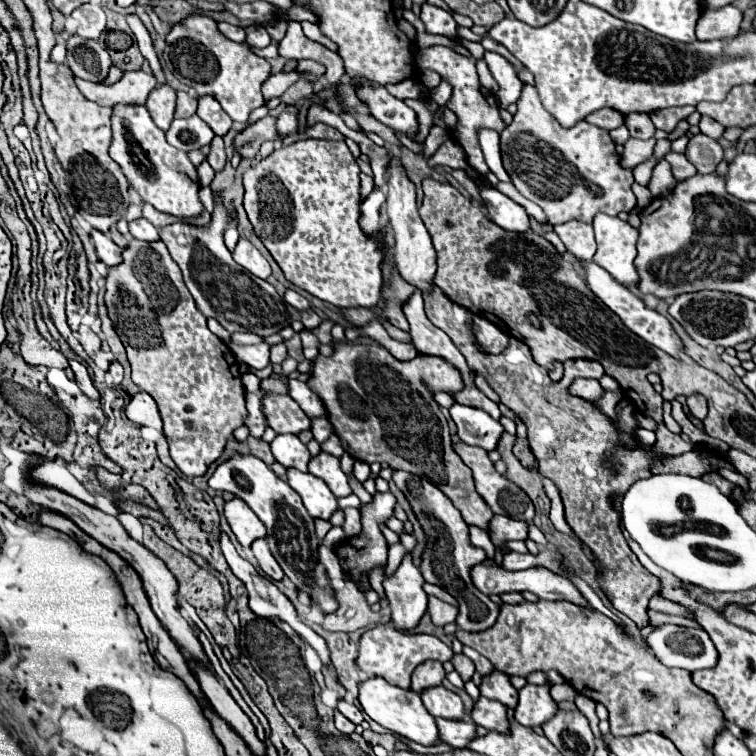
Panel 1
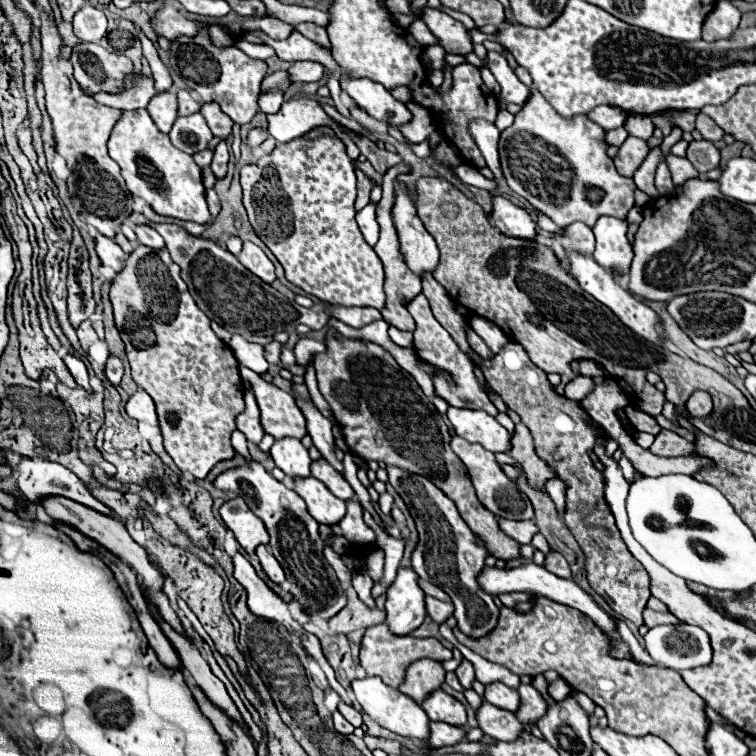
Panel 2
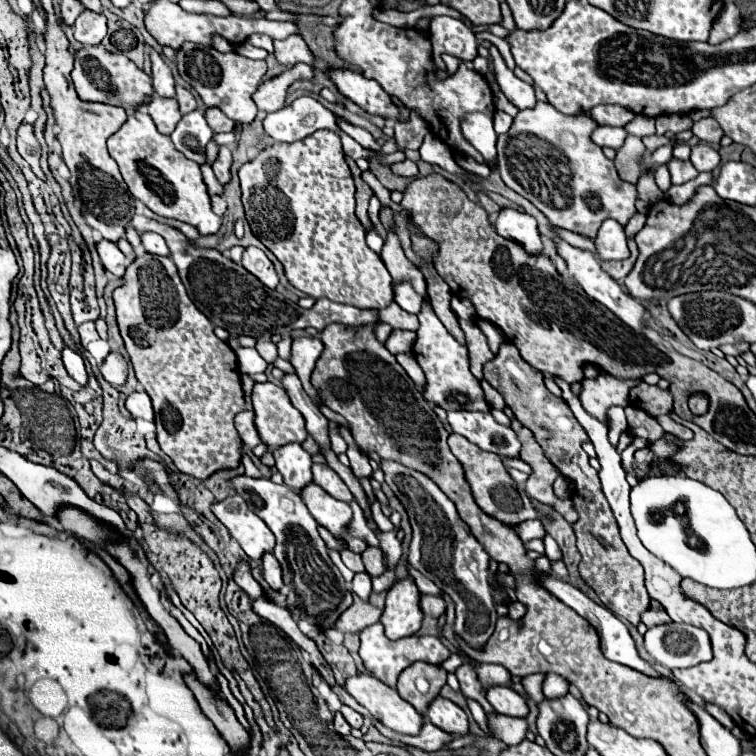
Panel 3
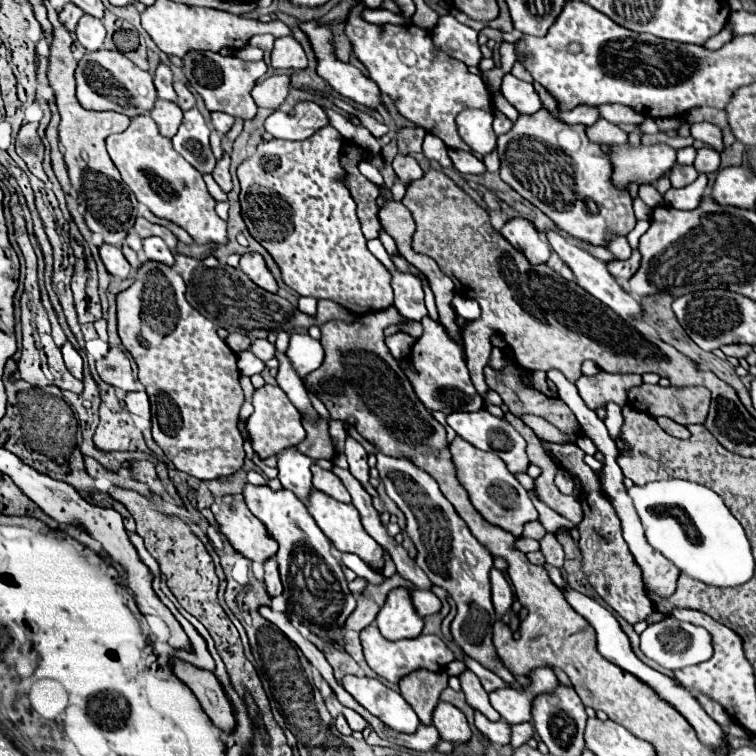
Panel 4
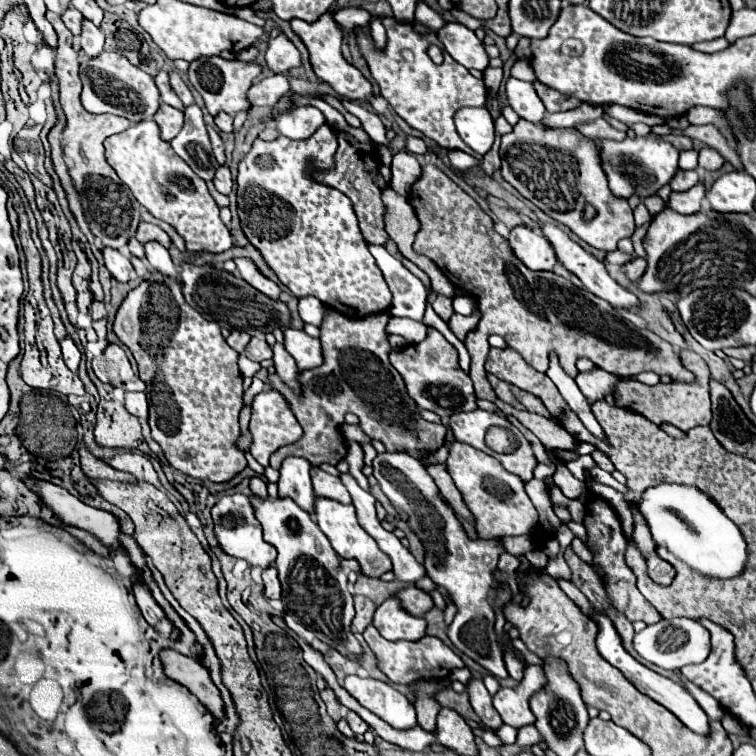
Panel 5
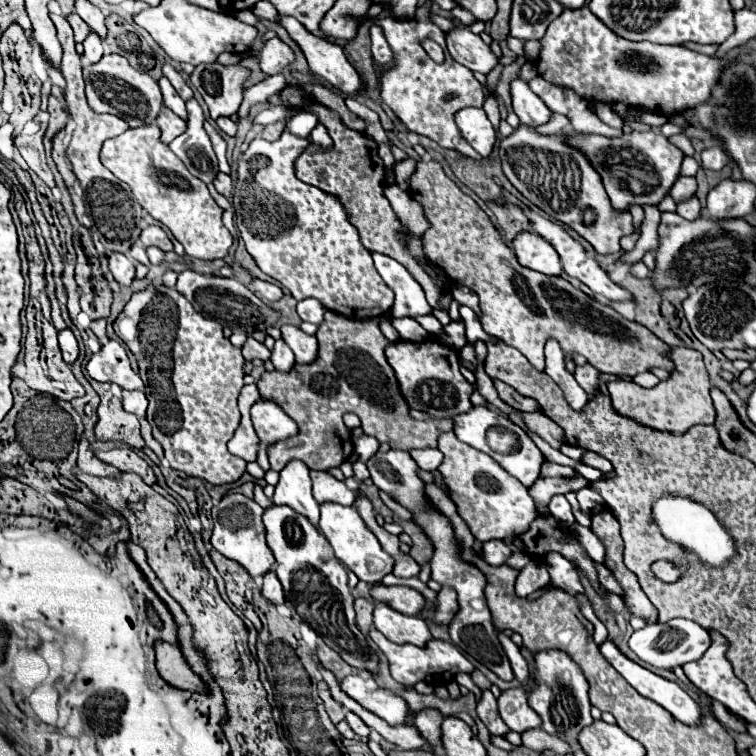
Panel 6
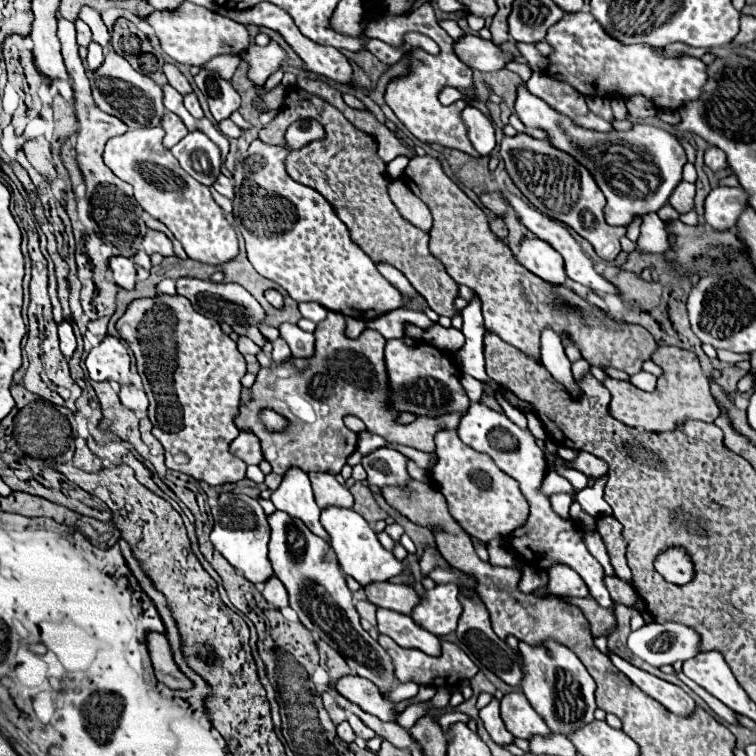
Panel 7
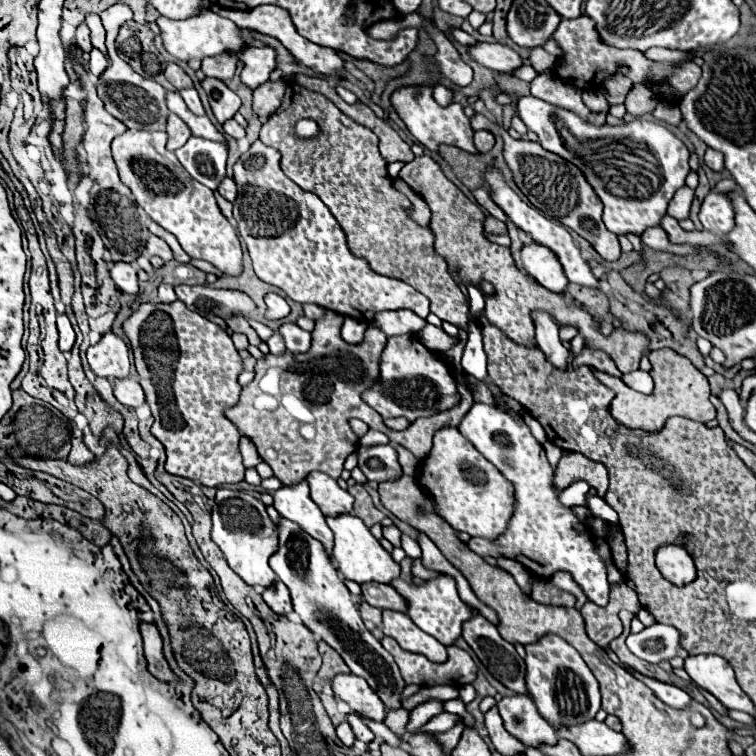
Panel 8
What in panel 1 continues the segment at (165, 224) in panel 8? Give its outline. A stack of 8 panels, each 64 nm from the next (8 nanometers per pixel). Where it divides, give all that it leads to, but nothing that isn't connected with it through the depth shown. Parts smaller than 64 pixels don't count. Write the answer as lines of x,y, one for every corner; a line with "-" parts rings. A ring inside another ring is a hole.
114,106
110,156
120,164
128,184
156,210
178,218
198,218
204,212
198,198
200,180
196,166
190,162
186,152
166,142
166,134
152,122
144,106

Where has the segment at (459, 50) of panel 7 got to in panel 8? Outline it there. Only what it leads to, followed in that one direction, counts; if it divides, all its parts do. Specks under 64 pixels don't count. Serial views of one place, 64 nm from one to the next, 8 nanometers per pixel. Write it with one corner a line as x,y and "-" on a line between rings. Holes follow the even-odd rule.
478,42
476,46
470,46
470,56
482,64
484,68
496,70
496,72
504,72
504,74
512,74
514,70
518,70
522,66
522,58
506,44
500,42

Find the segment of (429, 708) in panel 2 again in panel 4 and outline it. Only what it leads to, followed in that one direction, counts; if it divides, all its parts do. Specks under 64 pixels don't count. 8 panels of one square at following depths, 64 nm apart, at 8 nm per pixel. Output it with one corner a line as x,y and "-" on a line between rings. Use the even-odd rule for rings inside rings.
440,702
434,710
434,726
442,740
452,744
466,744
472,738
472,730
466,722
466,716
452,704

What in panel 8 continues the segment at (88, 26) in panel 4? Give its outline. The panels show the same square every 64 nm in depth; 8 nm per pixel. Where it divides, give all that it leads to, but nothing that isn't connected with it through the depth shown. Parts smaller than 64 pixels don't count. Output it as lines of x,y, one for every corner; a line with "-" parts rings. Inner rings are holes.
94,48
94,50
90,52
90,72
100,78
100,74
106,70
106,66
108,66
108,62
106,62
104,54

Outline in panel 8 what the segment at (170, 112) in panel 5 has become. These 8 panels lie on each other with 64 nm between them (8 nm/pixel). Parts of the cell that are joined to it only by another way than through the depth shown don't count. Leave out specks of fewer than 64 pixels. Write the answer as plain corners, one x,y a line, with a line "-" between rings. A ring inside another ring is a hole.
176,114
168,116
166,132
168,132
168,150
172,150
172,152
178,150
182,144
186,144
186,140
192,136
186,122
180,120

